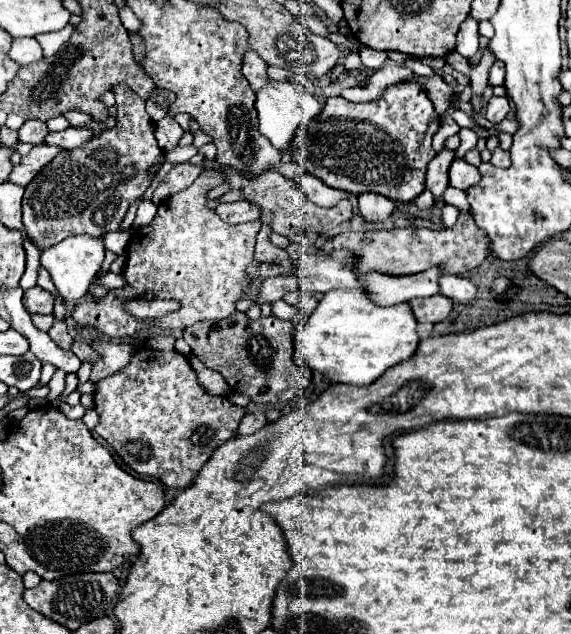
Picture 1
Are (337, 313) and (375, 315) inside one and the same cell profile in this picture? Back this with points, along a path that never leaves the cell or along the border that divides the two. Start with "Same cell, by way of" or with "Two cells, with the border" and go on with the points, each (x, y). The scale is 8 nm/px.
Same cell, by way of (355, 321)

